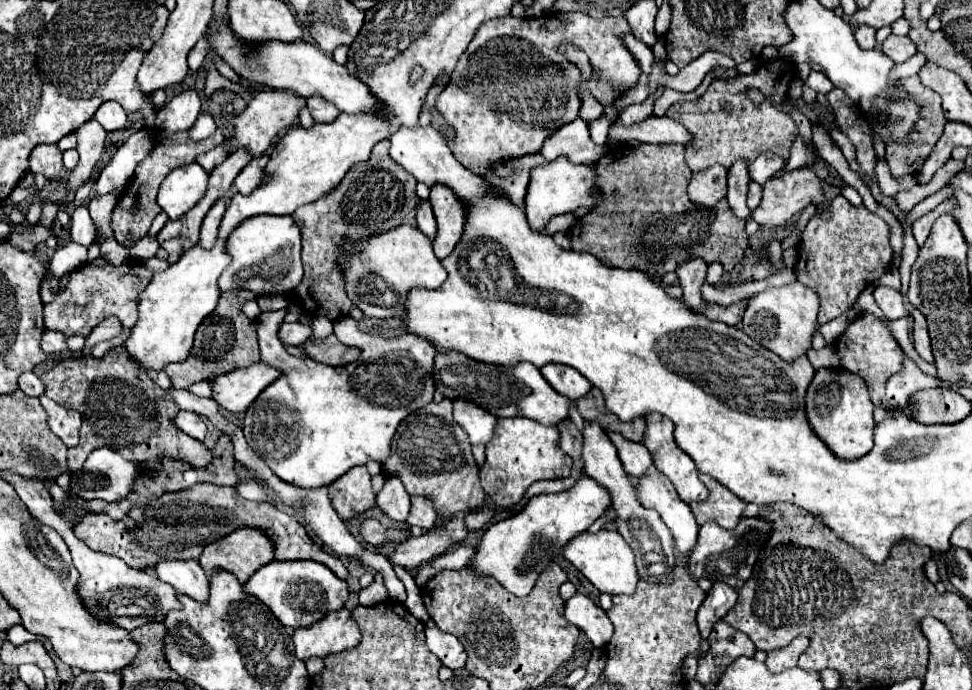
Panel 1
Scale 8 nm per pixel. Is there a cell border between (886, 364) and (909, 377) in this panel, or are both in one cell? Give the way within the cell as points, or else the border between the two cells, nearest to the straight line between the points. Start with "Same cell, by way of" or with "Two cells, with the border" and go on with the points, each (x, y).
Two cells, with the border (891, 410), (890, 405), (886, 402), (885, 397), (886, 384), (892, 376), (895, 376), (897, 373), (900, 373), (903, 370), (903, 363), (906, 356)

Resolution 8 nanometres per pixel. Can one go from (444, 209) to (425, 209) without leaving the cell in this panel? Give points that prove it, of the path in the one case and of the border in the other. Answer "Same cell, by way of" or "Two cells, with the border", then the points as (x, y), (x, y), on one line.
Two cells, with the border (429, 200), (429, 203), (432, 205), (433, 208), (433, 213), (435, 214), (435, 219), (437, 220), (437, 236), (435, 237), (435, 240), (432, 242)

